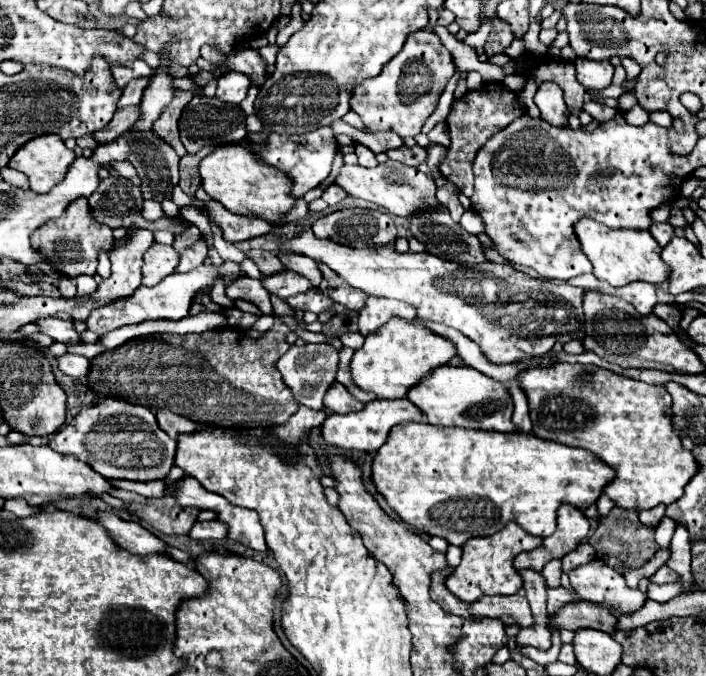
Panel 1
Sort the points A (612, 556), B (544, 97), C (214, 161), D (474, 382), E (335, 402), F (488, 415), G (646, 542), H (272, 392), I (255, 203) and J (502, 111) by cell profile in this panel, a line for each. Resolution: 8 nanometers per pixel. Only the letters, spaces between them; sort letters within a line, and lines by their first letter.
A G
B
C I
D F
E
H
J

